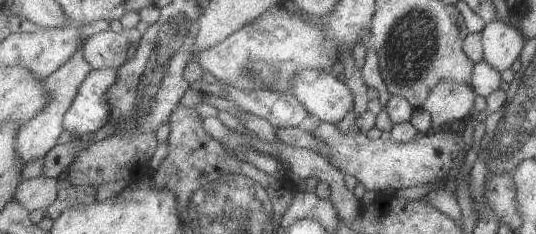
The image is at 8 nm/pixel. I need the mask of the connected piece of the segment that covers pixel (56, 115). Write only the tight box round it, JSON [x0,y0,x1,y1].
[16,48,93,166]

